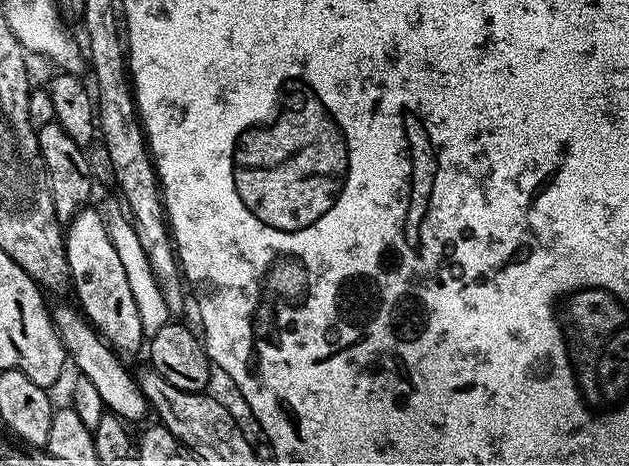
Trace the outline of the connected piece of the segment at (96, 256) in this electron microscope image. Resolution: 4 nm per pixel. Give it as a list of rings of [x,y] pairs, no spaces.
[[[91,208],[80,209],[65,229],[70,284],[73,289],[75,285],[74,300],[83,316],[116,353],[135,353],[145,345],[141,315],[137,315],[137,303],[133,300],[133,290],[129,288],[129,279],[117,255],[117,247],[113,247],[113,239],[109,239],[107,222],[98,208]]]

